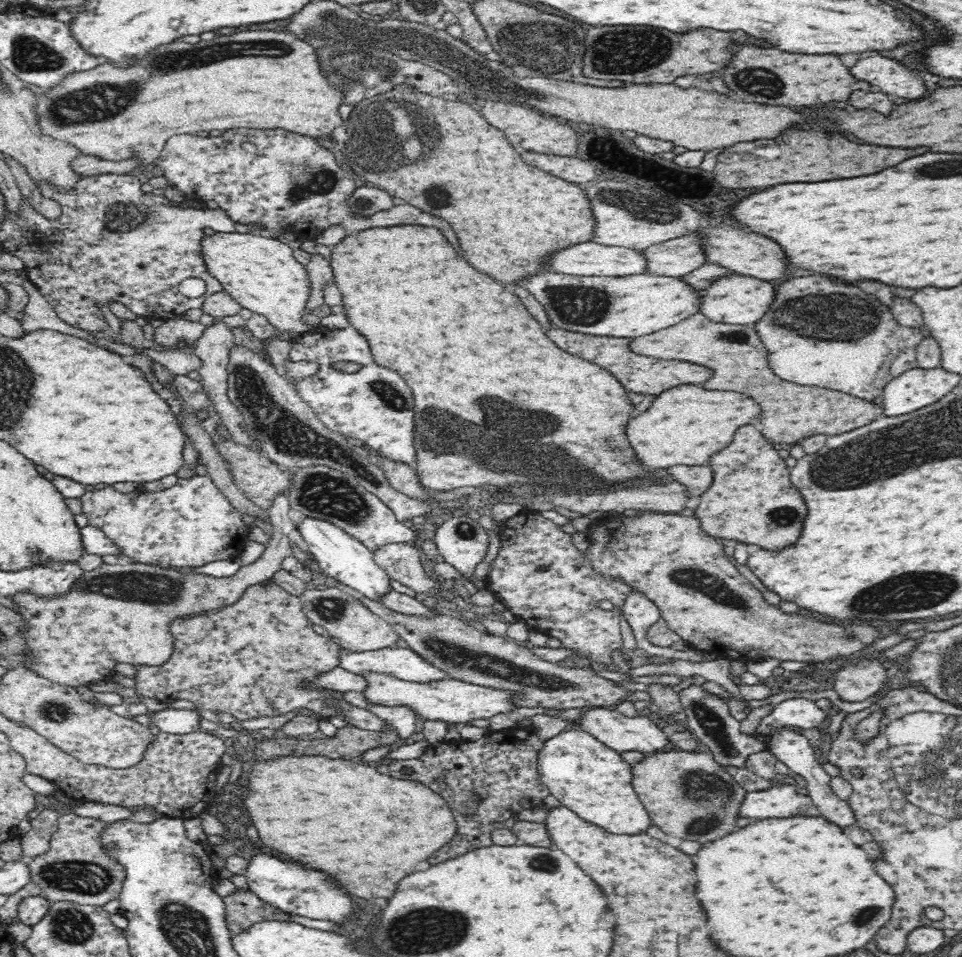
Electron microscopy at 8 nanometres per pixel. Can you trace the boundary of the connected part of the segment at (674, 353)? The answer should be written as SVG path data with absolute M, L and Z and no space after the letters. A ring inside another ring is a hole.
M692 314L682 322L664 328L656 334L648 334L642 338L634 338L628 348L634 354L654 356L654 358L670 358L692 362L712 370L712 378L704 382L706 390L734 390L746 394L760 406L760 424L762 436L778 442L778 444L794 444L814 434L837 435L866 426L878 419L881 414L880 404L869 403L860 399L810 386L792 386L788 382L780 382L774 376L764 358L764 346L756 338L756 332L750 326L730 326L710 322L702 314ZM718 358L722 362L712 362Z

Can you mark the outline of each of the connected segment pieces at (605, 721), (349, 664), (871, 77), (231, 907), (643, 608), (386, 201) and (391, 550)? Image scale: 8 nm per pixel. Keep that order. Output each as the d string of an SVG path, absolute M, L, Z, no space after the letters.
M604 707L584 708L576 723L584 732L588 732L596 741L602 742L616 752L639 750L645 754L662 751L670 747L668 736L645 713L636 717L626 717L618 711L611 711Z
M397 646L364 652L354 652L339 647L336 652L336 666L356 675L362 671L386 671L400 679L416 680L416 682L442 679L447 676L412 649Z
M882 56L864 58L858 60L850 74L858 80L864 80L872 86L878 86L880 92L896 94L900 98L920 98L924 94L924 82L912 76L912 72L906 72L906 68L900 68L898 62L886 60Z
M237 889L236 893L228 895L224 898L224 903L226 928L232 934L242 932L242 930L246 930L250 924L262 920L289 920L288 915L286 915L286 912L281 908L262 900L256 893L245 891L244 889Z
M633 592L622 605L621 618L624 618L632 628L638 647L650 655L666 654L665 650L653 645L647 639L648 629L661 620L660 613L657 612L656 606L652 605L652 602Z
M374 185L358 187L347 204L353 217L361 216L362 218L370 218L372 214L394 207L392 196L387 191L381 190L381 187Z
M398 542L376 546L372 552L375 563L386 571L390 579L417 592L435 595L434 589L439 582L426 575L420 553L415 547Z

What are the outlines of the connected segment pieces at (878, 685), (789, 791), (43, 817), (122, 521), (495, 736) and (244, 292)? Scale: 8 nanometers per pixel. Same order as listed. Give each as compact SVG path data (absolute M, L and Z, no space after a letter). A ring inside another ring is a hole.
M878 658L862 659L856 664L842 666L829 685L842 702L862 702L884 688L885 671Z
M777 785L770 790L746 792L738 810L738 818L790 818L820 816L806 789L794 785Z
M44 810L31 822L31 829L21 839L21 848L25 858L36 856L48 850L51 836L59 829L62 818L56 810Z
M210 475L180 477L171 488L158 492L147 491L139 496L120 493L114 488L86 491L80 502L81 513L88 518L88 524L104 533L116 545L123 559L130 558L134 562L168 568L200 568L216 560L240 559L245 544L250 541L248 534L252 525L244 522L240 512L232 506Z
M515 726L505 731L489 732L476 741L444 740L430 743L418 758L405 760L402 757L402 760L400 758L388 762L392 778L408 778L438 793L452 812L454 823L458 826L454 838L428 858L432 866L466 854L468 850L492 846L491 832L494 830L494 824L506 822L521 810L544 808L542 799L549 795L549 789L542 782L537 765L538 751L543 742L538 740L536 732L534 726ZM404 767L415 769L415 773L405 776L400 772ZM438 780L444 780L446 789L439 787Z
M216 231L200 238L205 269L241 307L265 316L290 342L315 333L319 327L302 321L310 295L310 280L305 266L294 259L294 250L278 239L238 231Z

